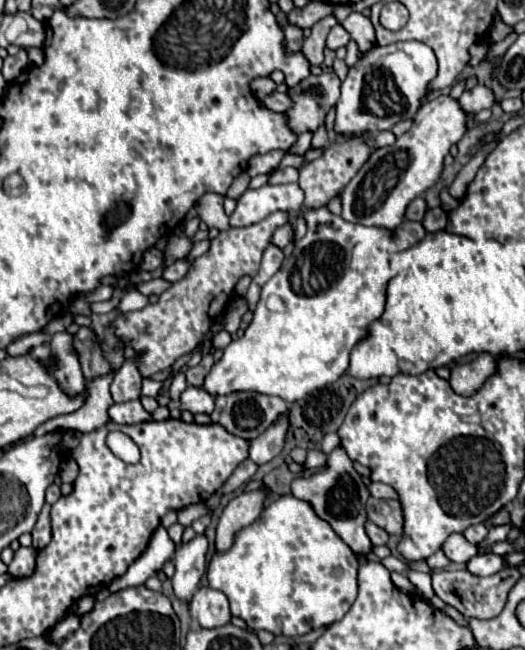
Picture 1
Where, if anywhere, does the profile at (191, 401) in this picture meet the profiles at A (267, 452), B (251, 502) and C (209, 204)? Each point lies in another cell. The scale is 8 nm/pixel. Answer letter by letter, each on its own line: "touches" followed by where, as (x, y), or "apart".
A: apart
B: apart
C: apart

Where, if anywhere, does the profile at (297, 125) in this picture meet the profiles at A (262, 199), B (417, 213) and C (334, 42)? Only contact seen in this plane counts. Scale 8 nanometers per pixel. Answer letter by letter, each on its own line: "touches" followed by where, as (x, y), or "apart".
A: apart
B: apart
C: apart

